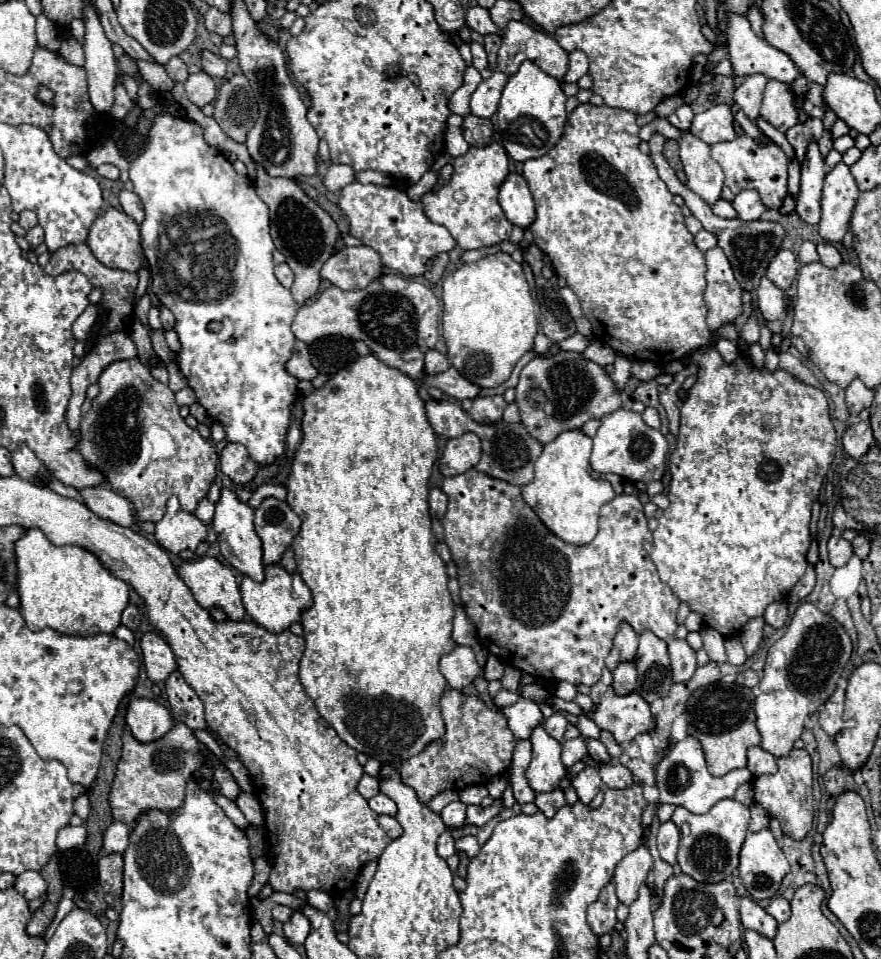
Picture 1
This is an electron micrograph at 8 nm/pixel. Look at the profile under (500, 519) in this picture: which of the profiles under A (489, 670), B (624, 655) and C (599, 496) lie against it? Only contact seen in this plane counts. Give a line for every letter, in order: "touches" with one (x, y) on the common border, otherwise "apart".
A: touches (497, 657)
B: touches (614, 638)
C: touches (553, 533)

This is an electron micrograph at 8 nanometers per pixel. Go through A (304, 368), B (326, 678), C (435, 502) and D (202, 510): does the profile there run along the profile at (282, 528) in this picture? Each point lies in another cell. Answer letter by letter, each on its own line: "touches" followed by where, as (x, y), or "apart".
A: apart
B: touches (298, 517)
C: apart
D: apart

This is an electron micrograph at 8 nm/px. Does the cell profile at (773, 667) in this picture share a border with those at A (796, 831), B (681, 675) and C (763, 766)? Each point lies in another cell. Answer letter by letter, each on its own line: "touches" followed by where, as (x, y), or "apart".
A: touches (789, 753)
B: apart
C: touches (767, 752)

